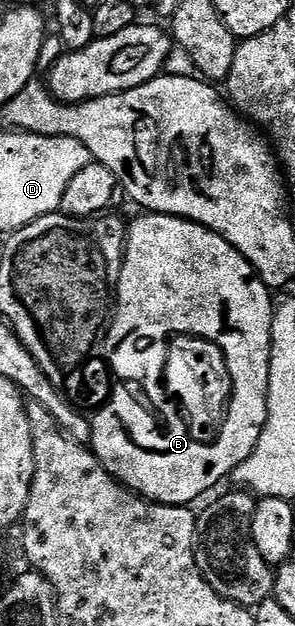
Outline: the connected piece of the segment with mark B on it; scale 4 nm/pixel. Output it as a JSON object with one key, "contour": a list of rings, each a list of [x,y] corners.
{"contour":[[[145,212],[126,229],[124,265],[120,280],[114,286],[114,316],[106,329],[106,361],[114,378],[114,388],[97,417],[91,418],[90,448],[104,464],[104,470],[115,477],[125,489],[158,505],[191,506],[191,501],[208,493],[220,480],[227,478],[254,451],[268,418],[268,380],[272,350],[272,311],[274,297],[247,259],[226,239],[184,217],[167,217],[164,213]]]}

